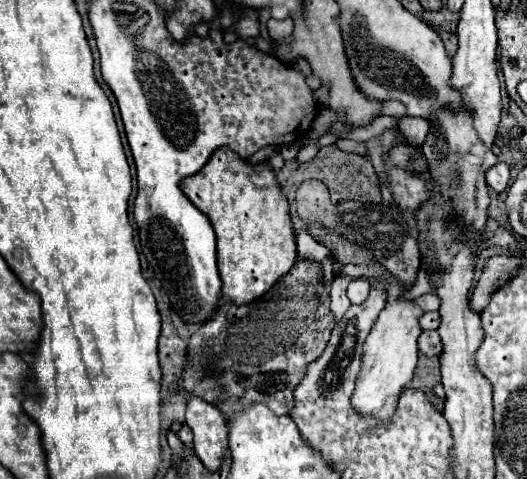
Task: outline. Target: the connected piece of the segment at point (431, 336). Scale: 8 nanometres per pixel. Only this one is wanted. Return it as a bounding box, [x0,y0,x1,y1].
[418,331,442,357]

